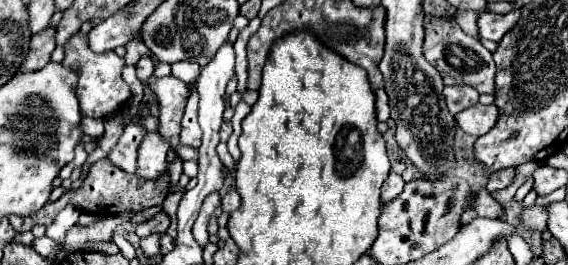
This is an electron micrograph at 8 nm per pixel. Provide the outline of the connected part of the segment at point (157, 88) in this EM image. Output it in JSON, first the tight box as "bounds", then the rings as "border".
{"bounds":[147,75,197,161],"border":[[[169,75],[169,77],[163,77],[163,79],[149,77],[147,85],[159,101],[159,127],[157,127],[157,133],[161,135],[161,139],[171,143],[173,151],[183,161],[197,159],[197,149],[185,147],[185,145],[179,143],[179,129],[181,129],[179,123],[181,123],[181,117],[183,117],[185,101],[187,101],[187,83],[183,83],[181,79],[175,79],[173,75]]]}

